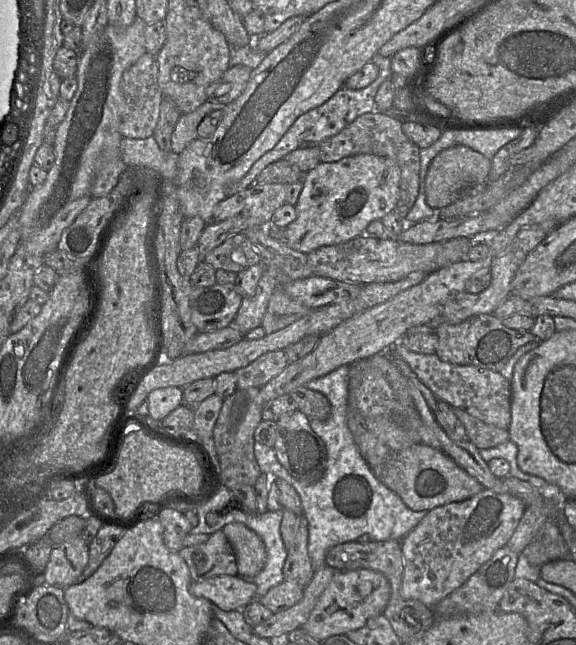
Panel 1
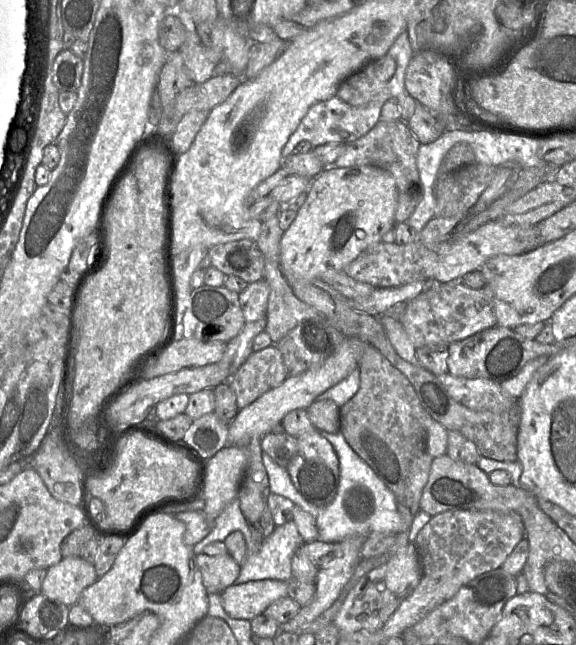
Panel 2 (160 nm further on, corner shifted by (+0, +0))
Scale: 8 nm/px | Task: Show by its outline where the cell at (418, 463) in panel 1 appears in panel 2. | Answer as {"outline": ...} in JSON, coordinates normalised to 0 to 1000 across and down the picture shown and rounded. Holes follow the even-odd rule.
{"outline":[[[776,702],[752,710],[741,750],[736,755],[729,791],[748,800],[780,791],[859,791],[898,794],[905,783],[922,783],[925,766],[889,750],[863,753],[851,747],[828,719],[783,712]]]}

